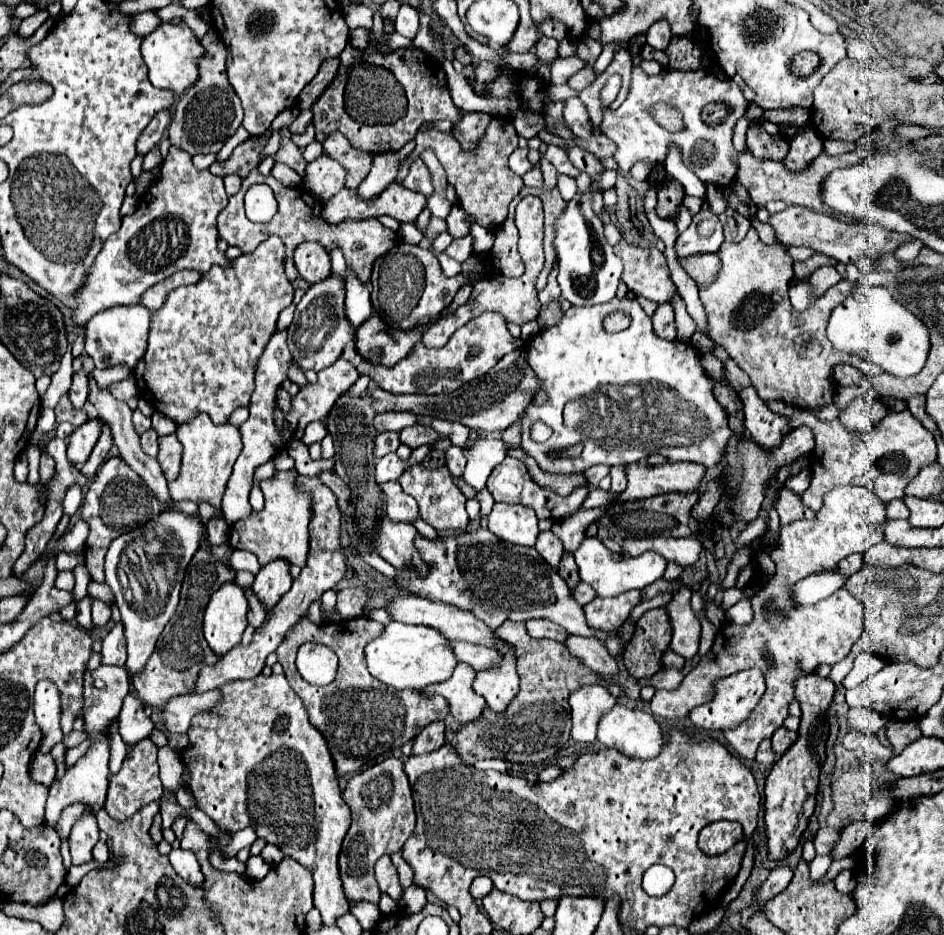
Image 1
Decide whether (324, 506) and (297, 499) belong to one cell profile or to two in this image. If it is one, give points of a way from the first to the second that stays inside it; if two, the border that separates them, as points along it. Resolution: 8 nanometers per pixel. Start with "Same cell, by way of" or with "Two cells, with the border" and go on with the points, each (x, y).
Two cells, with the border (300, 476), (297, 479), (298, 484), (305, 491), (311, 493), (314, 503), (309, 529), (310, 547), (308, 559), (307, 564), (302, 568)

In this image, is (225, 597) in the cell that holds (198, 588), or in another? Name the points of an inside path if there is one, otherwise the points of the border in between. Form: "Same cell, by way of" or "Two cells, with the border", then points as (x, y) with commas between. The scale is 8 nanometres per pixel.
Two cells, with the border (220, 656), (209, 647), (202, 630), (202, 622), (211, 595), (217, 589), (220, 589), (224, 582), (234, 581)

